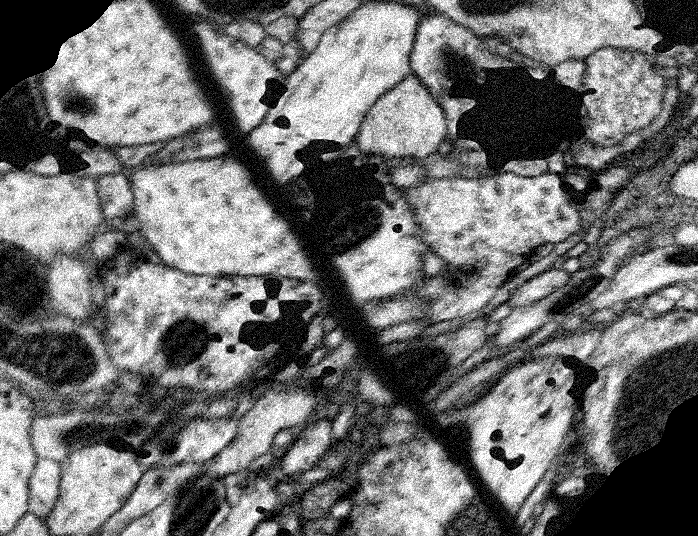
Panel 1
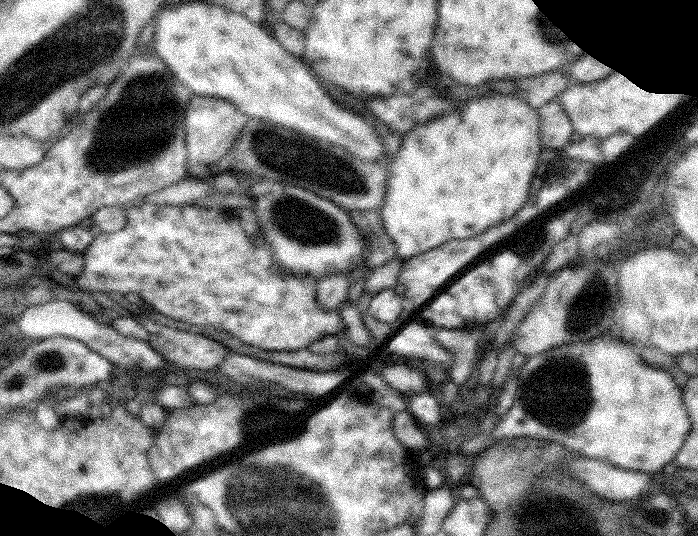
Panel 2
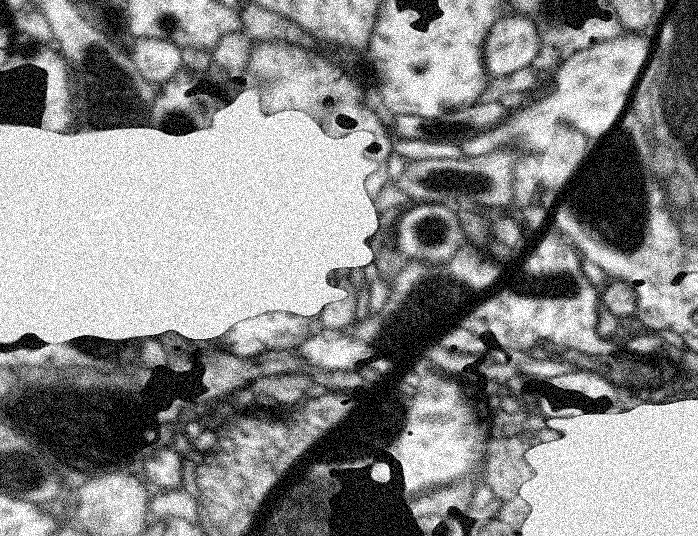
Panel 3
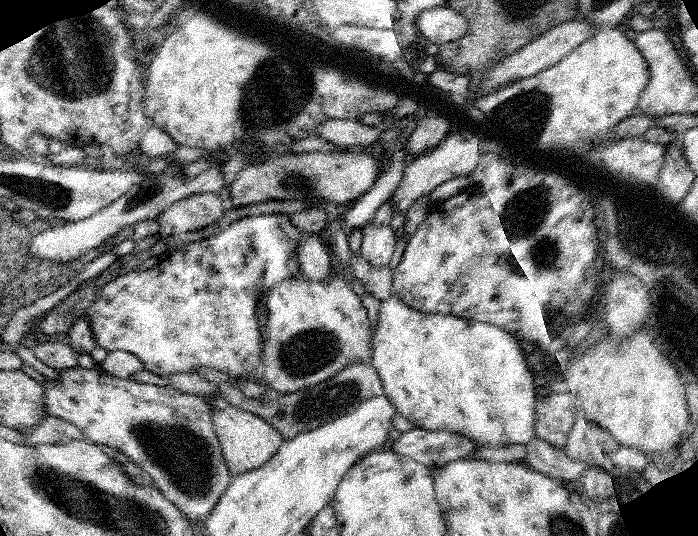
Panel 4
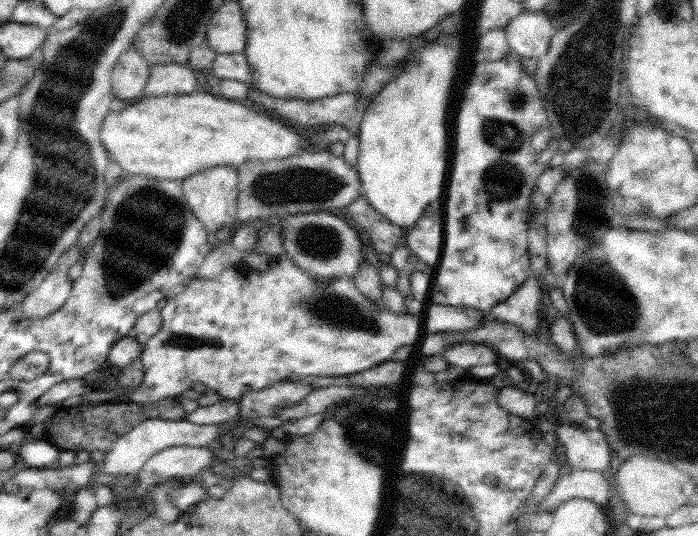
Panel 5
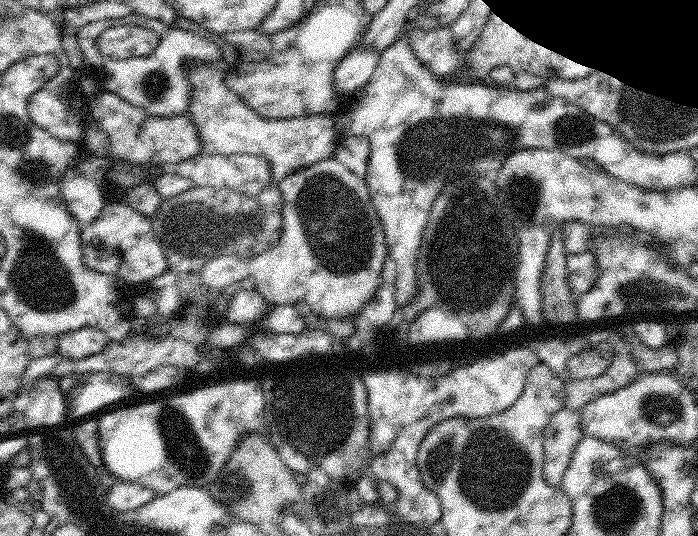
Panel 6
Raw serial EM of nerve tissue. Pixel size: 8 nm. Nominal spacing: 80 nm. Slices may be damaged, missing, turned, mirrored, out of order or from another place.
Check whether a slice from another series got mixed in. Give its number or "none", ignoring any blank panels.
6

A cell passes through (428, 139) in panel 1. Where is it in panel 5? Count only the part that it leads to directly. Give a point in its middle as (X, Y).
(212, 196)

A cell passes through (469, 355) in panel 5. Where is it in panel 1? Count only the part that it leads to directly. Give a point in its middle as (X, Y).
(311, 445)

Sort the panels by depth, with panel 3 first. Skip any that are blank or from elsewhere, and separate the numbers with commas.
3, 5, 2, 4, 1

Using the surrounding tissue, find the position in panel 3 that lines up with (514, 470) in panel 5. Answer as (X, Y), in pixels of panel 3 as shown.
(230, 499)

